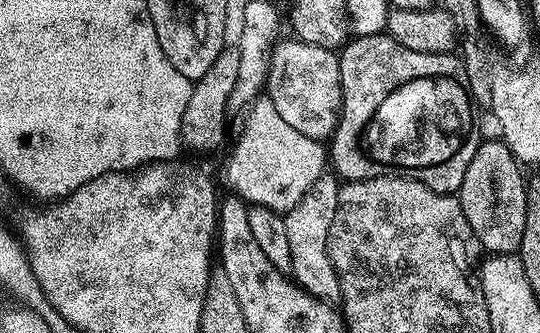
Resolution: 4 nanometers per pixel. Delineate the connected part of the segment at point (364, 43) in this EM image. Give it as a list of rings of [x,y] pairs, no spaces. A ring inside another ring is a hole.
[[[384,32],[373,36],[355,36],[338,51],[339,79],[343,93],[343,108],[339,116],[339,123],[335,133],[329,139],[329,162],[334,173],[343,180],[366,178],[367,162],[360,157],[357,135],[360,127],[368,120],[368,115],[374,115],[377,108],[383,105],[383,110],[407,110],[423,106],[423,100],[433,98],[433,90],[437,88],[433,82],[411,82],[411,74],[403,74],[405,68],[419,68],[419,75],[424,74],[455,74],[459,82],[463,82],[463,73],[466,72],[464,59],[455,58],[454,53],[434,54],[433,52],[413,52],[413,48],[405,48],[405,44],[397,44],[391,35]],[[415,60],[425,62],[431,70],[423,70],[423,64],[415,64]],[[431,62],[431,64],[427,64]],[[397,68],[397,74],[395,74]],[[397,80],[406,80],[407,90],[393,90]]]

